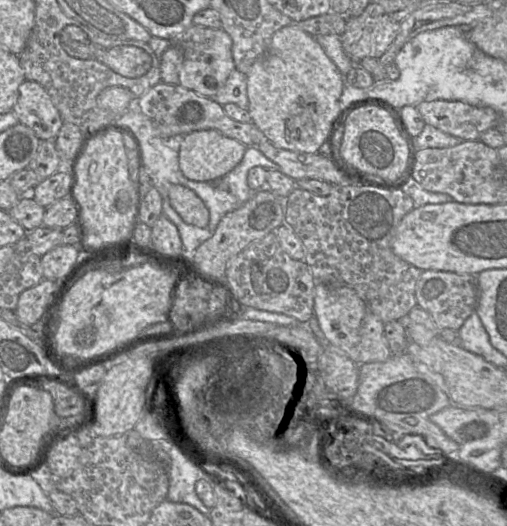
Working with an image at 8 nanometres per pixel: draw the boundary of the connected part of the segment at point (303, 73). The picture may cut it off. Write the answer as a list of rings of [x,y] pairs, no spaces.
[[[295,23],[277,30],[266,52],[254,61],[246,74],[248,112],[257,128],[276,147],[285,150],[317,153],[326,140],[329,126],[341,108],[344,77],[326,55],[315,37]]]

